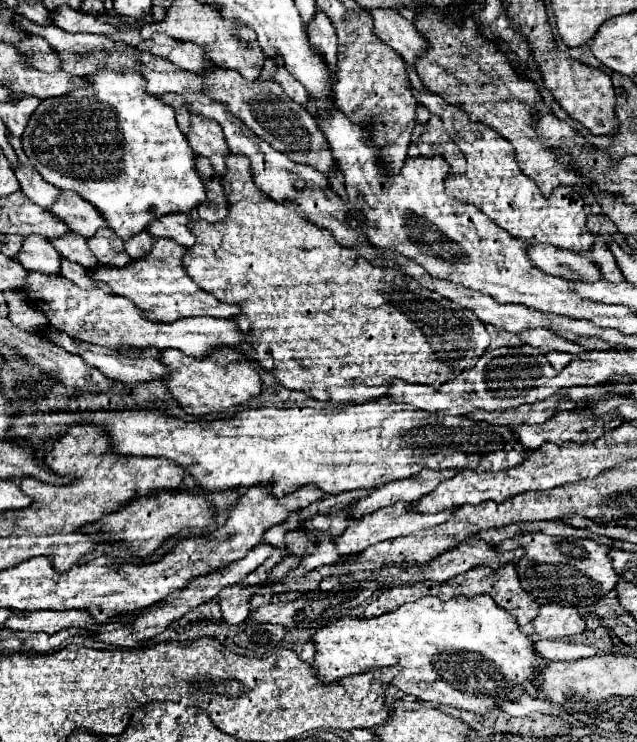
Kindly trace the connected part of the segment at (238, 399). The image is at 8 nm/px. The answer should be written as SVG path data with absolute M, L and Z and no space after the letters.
M228 347L216 349L204 358L192 358L180 350L166 348L160 354L160 362L170 370L164 384L170 396L182 408L204 408L208 412L220 412L232 406L244 406L252 398L260 396L262 384L258 372L254 370L254 364L243 357L237 349Z

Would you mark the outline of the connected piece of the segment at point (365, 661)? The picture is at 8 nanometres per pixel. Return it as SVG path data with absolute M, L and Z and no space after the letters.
M486 594L448 602L424 596L384 616L344 616L320 628L312 636L312 644L316 658L310 666L322 682L398 664L400 672L392 686L418 700L434 700L470 712L488 712L506 698L514 698L520 682L530 682L536 666L546 664L534 654L530 638L518 630L514 618Z

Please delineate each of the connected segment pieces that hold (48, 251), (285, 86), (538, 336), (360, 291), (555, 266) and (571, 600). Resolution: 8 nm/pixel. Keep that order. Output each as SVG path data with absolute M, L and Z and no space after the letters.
M30 234L24 238L22 250L14 256L14 260L26 270L42 270L46 274L58 274L60 270L60 254L50 246L50 242L38 234Z
M278 54L278 56L272 56L272 60L274 60L274 64L278 66L278 70L276 70L276 82L282 86L282 90L284 90L294 102L306 106L306 102L308 102L308 92L306 92L306 88L286 70L286 66L282 66L284 62L282 62L280 54Z
M530 328L526 332L520 332L518 338L528 344L528 346L534 346L538 348L540 352L550 352L550 350L558 350L558 352L570 352L570 354L586 354L586 350L580 346L580 344L574 344L574 342L566 342L564 338L556 336L552 330L548 328Z
M230 152L226 156L226 174L222 176L222 188L224 188L226 198L228 198L228 216L222 222L206 222L202 218L192 218L190 216L188 228L196 236L196 244L186 250L182 262L184 262L186 274L196 282L196 286L200 290L214 294L224 304L240 306L238 316L232 318L232 320L238 324L238 328L242 332L248 330L248 334L250 334L248 344L254 350L254 360L266 372L274 374L284 388L300 390L300 392L308 394L310 398L322 400L322 402L344 402L344 398L346 398L346 402L378 400L378 398L384 398L386 392L388 392L388 390L380 390L380 388L388 388L392 384L392 380L404 380L404 382L410 382L410 384L440 386L440 384L448 382L450 378L454 378L456 374L460 374L462 370L472 368L478 362L478 358L484 354L484 350L488 348L490 338L488 338L486 326L476 316L472 316L472 310L462 308L454 302L442 300L438 294L426 290L416 280L404 282L402 278L406 278L406 280L410 280L410 278L404 276L404 274L394 274L396 270L392 270L392 268L380 268L380 266L376 268L364 256L356 256L354 250L344 248L342 244L338 244L328 230L324 230L324 228L316 226L314 222L310 222L306 218L306 214L302 214L300 210L296 210L292 206L278 204L270 196L262 194L262 190L258 190L258 186L254 184L252 170L250 170L250 160L246 160L246 156L234 154L234 152Z
M528 246L528 256L540 266L542 272L552 276L562 276L576 282L600 280L600 268L596 262L584 254L566 254L566 250L542 250L542 246Z
M542 532L514 536L496 546L498 550L516 550L524 548L524 556L516 562L516 572L520 586L538 602L554 602L558 606L584 608L604 594L608 594L618 578L610 562L610 548L598 544L590 538L566 538L566 536L546 536Z

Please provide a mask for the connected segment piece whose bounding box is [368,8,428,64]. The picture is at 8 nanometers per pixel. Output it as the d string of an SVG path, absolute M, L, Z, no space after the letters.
M370 8L368 14L374 20L374 34L396 50L408 64L414 64L420 54L426 52L426 40L416 32L414 24L402 18L390 8Z

